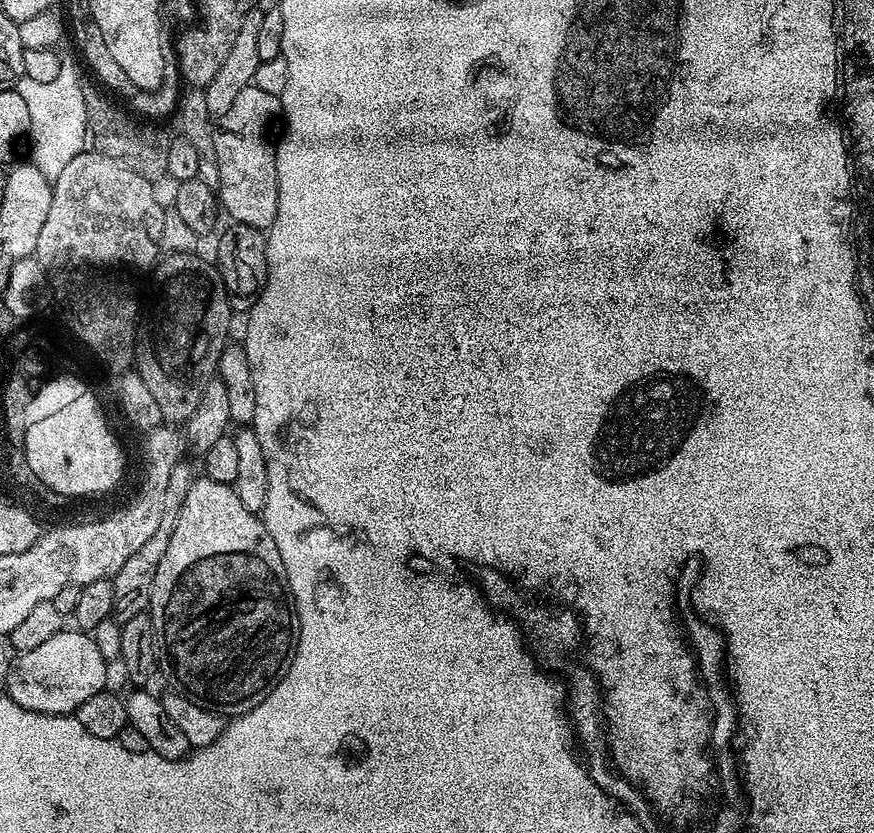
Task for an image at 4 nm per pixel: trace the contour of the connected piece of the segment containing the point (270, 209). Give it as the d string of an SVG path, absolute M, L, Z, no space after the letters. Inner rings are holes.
M249 84L246 90L238 93L230 110L218 118L218 123L212 129L220 175L218 199L221 209L227 215L229 212L237 224L267 230L278 214L276 149L273 141L268 141L267 132L272 115L280 111L280 97L266 94L266 90L258 90L258 86Z

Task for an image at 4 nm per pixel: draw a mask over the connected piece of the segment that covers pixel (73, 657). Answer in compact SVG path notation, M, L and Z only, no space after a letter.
M62 630L29 652L19 653L16 665L8 672L7 699L18 702L31 712L45 712L62 716L75 713L86 698L105 691L109 661L102 658L102 650L84 630Z

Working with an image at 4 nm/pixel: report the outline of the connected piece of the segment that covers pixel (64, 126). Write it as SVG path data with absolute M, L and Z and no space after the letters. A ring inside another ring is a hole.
M72 58L61 59L58 75L51 82L34 82L34 78L23 75L14 85L16 92L22 94L30 110L28 132L30 137L32 136L31 163L53 182L72 159L78 158L78 154L84 152L81 149L84 110L80 89L77 88L76 63Z

